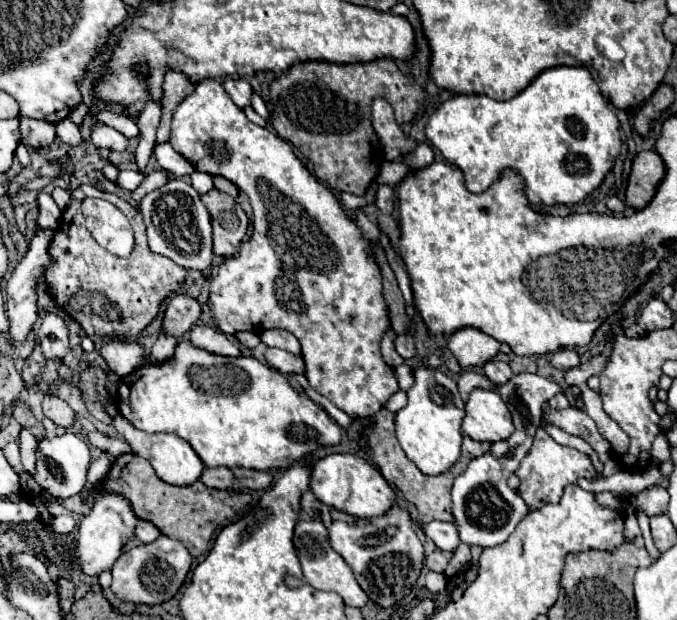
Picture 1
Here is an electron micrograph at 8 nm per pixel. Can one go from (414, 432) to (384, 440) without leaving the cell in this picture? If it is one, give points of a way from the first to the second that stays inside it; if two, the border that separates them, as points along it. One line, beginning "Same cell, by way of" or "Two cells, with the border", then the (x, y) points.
Two cells, with the border (395, 413), (396, 438), (405, 455), (425, 475), (440, 475), (442, 472), (447, 472), (458, 461), (461, 454), (463, 435)

